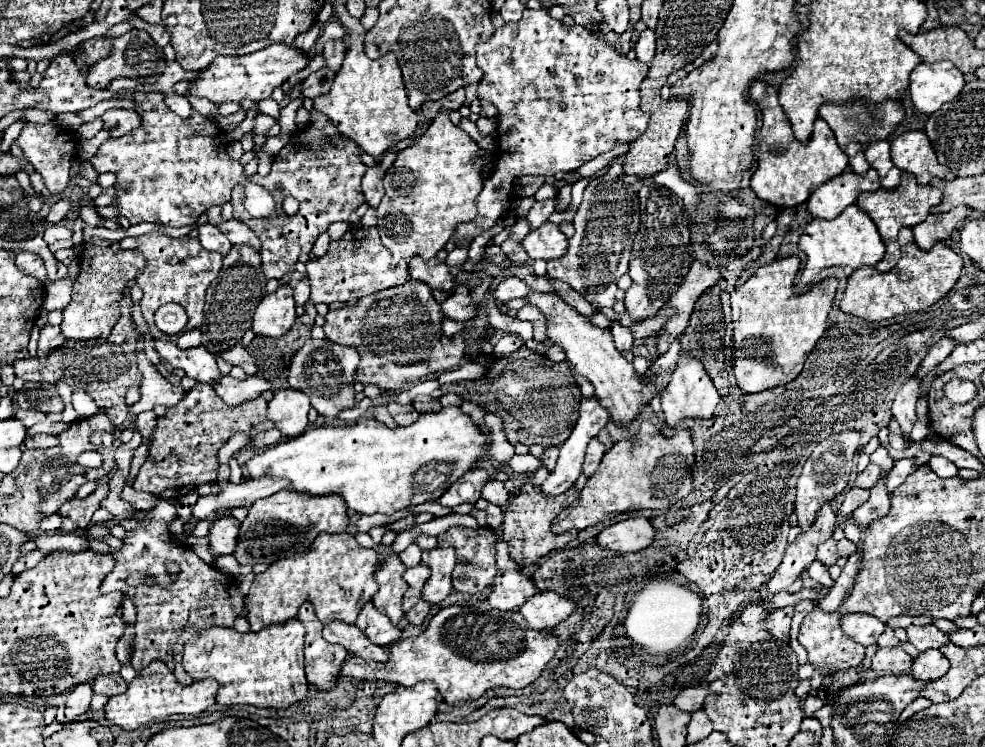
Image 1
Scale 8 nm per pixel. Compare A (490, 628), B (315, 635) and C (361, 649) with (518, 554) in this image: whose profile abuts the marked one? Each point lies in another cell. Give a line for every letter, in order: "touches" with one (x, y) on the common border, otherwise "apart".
A: apart
B: apart
C: apart

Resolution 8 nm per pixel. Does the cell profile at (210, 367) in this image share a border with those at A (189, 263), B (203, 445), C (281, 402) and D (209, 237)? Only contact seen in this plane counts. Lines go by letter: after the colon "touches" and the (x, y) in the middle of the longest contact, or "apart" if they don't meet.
A: touches (166, 341)
B: touches (205, 383)
C: apart
D: apart

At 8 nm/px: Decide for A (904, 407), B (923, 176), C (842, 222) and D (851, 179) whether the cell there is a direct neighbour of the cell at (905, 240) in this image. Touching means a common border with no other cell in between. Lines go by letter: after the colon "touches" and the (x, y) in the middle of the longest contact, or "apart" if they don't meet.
A: apart
B: apart
C: touches (864, 266)
D: apart

